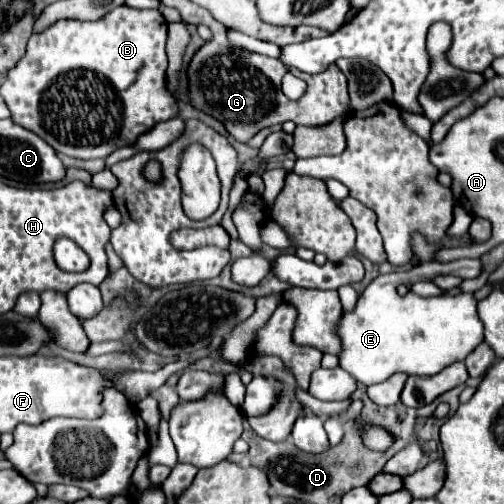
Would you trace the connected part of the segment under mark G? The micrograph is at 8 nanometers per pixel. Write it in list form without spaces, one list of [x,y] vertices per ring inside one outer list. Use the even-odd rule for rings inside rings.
[[[213,20],[213,40],[211,40],[211,48],[201,50],[193,56],[191,66],[189,66],[189,90],[191,90],[191,100],[193,106],[197,110],[203,110],[211,116],[215,116],[217,120],[221,120],[227,128],[227,132],[237,138],[239,142],[247,142],[249,138],[253,138],[257,134],[257,130],[269,128],[275,125],[282,125],[283,122],[291,121],[297,126],[321,126],[333,122],[335,118],[343,116],[349,112],[349,94],[347,94],[347,78],[343,76],[343,72],[339,68],[329,68],[321,74],[307,74],[307,92],[301,100],[293,102],[289,100],[283,92],[281,92],[281,78],[285,72],[291,72],[293,68],[287,68],[283,62],[269,58],[269,56],[261,56],[261,54],[253,54],[247,50],[241,50],[237,46],[233,46],[227,40],[227,30],[221,22]]]

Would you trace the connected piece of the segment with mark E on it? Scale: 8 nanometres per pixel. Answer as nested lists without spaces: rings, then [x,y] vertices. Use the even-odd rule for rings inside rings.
[[[397,274],[377,276],[357,298],[357,304],[351,312],[343,312],[337,322],[337,336],[341,338],[341,354],[339,366],[347,370],[357,382],[369,386],[377,382],[385,382],[393,374],[419,374],[433,376],[441,372],[445,366],[465,360],[481,342],[483,342],[483,322],[477,316],[477,300],[471,292],[455,294],[455,296],[437,296],[423,298],[413,294],[411,290],[405,296],[399,296],[397,290]]]

